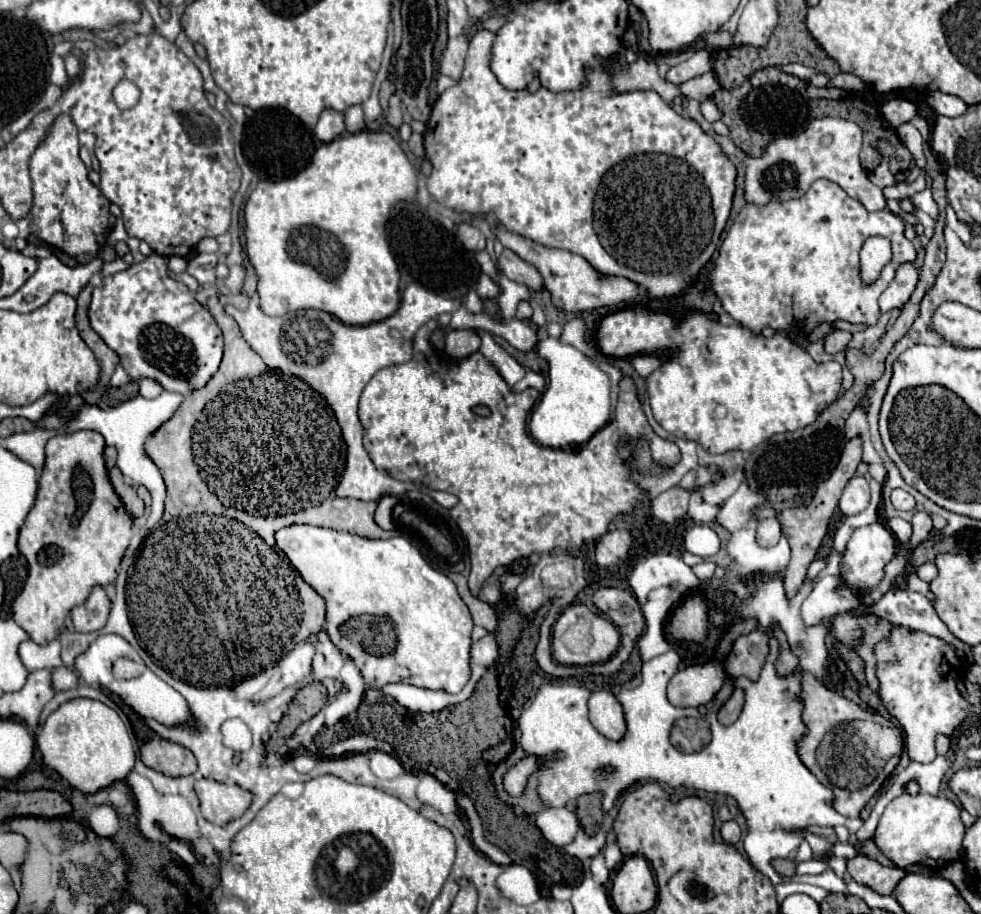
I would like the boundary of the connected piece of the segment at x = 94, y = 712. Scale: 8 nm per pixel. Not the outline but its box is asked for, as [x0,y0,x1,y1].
[36,699,136,793]

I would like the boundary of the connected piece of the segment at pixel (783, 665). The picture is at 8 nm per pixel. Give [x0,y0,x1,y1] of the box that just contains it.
[770,625,798,677]

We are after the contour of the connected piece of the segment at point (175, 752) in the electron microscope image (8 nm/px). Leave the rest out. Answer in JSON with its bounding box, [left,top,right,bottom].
[140,737,196,777]

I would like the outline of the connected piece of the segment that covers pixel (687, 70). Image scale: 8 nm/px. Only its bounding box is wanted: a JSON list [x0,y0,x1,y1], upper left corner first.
[666,49,712,85]

